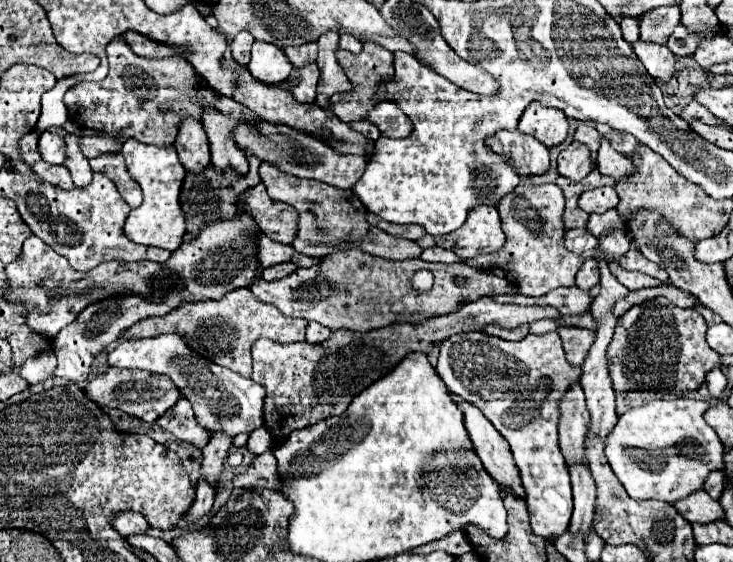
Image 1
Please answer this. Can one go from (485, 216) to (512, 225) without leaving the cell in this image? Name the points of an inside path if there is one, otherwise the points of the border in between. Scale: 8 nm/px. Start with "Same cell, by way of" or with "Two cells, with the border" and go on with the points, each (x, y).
Two cells, with the border (465, 261), (479, 255), (495, 253), (495, 251), (499, 251), (505, 245), (506, 235), (501, 227), (500, 215), (496, 206)

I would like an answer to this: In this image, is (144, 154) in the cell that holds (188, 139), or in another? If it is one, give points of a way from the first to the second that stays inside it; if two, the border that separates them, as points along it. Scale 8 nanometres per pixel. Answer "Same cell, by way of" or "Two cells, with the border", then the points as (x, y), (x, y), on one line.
Two cells, with the border (174, 146), (177, 150), (178, 158), (181, 162), (181, 165), (183, 165), (183, 167), (188, 172)

